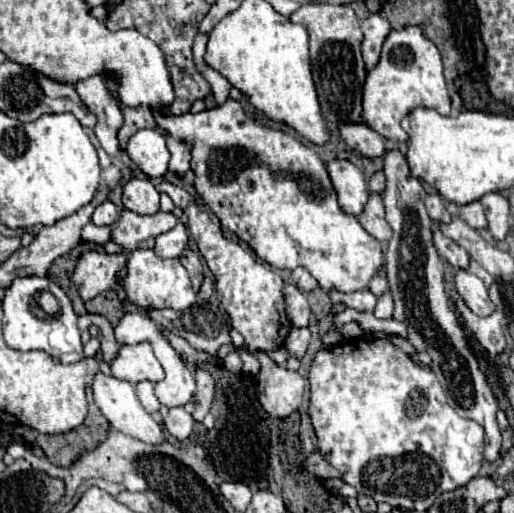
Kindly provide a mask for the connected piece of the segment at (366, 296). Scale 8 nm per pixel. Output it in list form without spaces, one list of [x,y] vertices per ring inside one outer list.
[[[335,289],[329,291],[329,299],[333,303],[345,303],[357,311],[373,311],[377,297],[371,291],[353,291],[353,293],[339,293]]]

